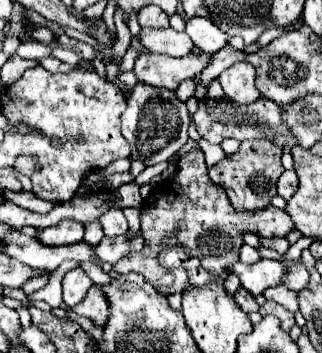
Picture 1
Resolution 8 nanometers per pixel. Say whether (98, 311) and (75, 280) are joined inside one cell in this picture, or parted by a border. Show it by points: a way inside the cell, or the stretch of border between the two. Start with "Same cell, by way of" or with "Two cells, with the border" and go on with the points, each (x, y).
Two cells, with the border (73, 310), (86, 297), (88, 290), (93, 285)

